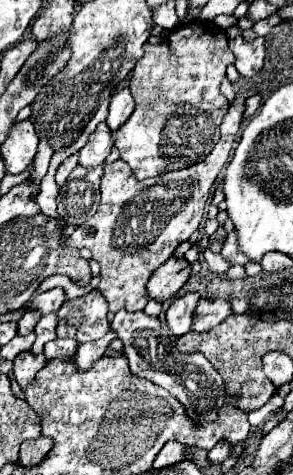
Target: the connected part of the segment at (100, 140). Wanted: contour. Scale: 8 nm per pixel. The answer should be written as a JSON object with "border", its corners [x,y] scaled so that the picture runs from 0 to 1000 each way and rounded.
{"border":[[[345,257],[324,269],[324,278],[304,286],[304,299],[290,303],[290,312],[270,320],[270,345],[290,354],[345,349],[352,337],[372,328],[379,312],[386,312],[379,274],[365,269],[358,257]]]}

